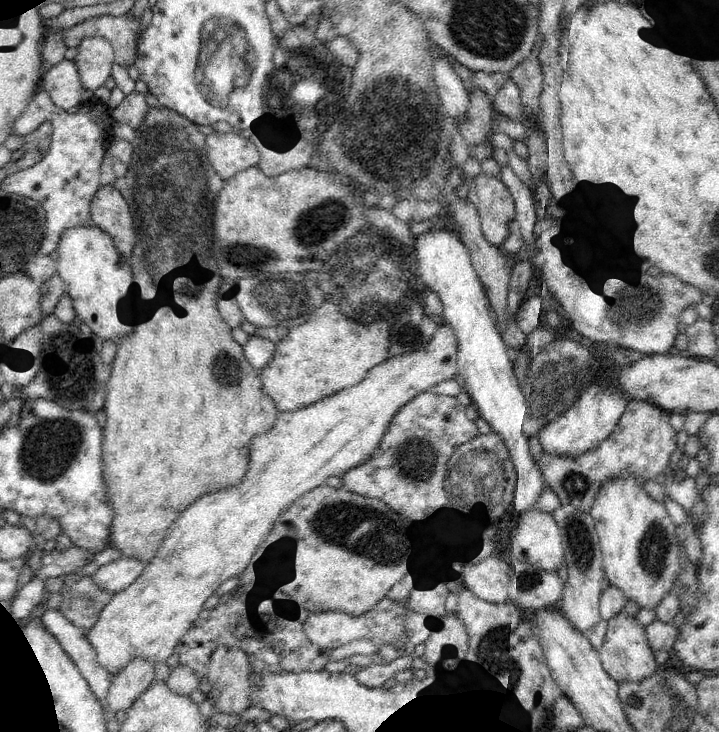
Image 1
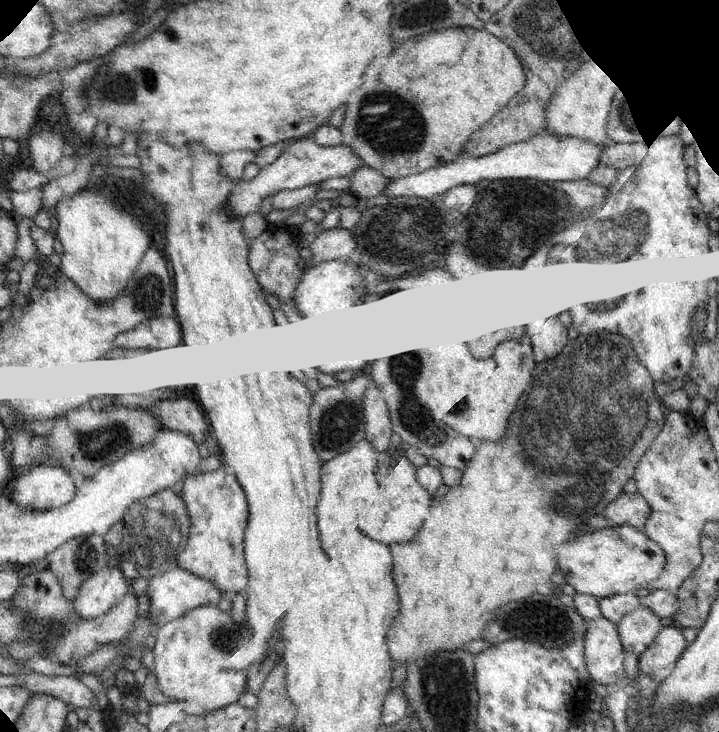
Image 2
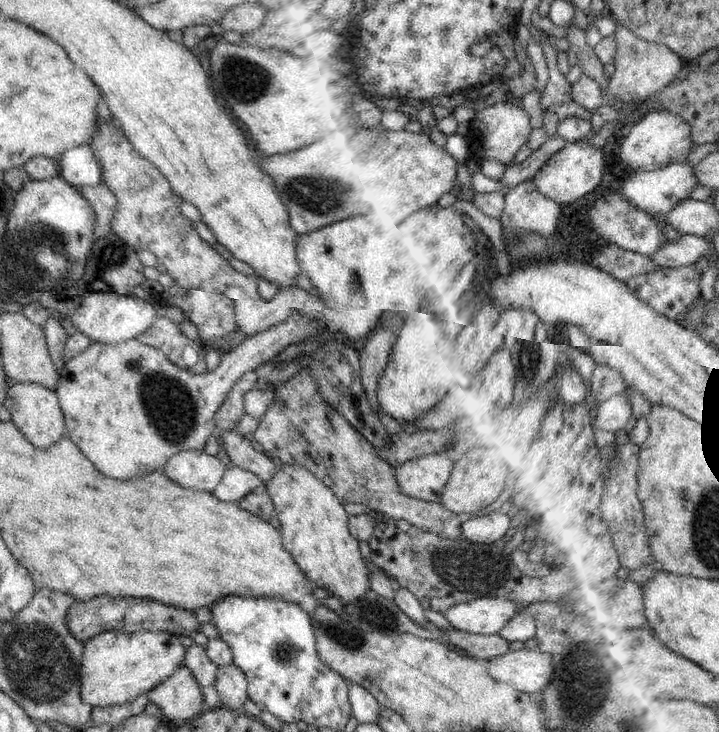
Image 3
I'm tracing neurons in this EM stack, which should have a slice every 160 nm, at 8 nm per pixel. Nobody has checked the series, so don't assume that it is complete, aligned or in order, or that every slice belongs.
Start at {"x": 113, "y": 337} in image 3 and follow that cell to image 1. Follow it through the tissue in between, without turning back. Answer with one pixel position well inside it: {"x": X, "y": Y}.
{"x": 484, "y": 368}

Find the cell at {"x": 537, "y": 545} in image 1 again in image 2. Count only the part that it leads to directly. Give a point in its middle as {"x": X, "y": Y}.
{"x": 44, "y": 488}

